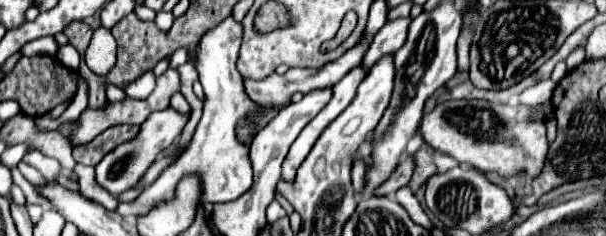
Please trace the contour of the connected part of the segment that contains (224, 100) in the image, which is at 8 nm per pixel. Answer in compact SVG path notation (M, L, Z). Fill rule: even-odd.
M233 16L225 18L215 30L209 30L197 50L195 50L195 68L199 72L199 80L205 90L205 104L203 104L203 116L197 124L195 136L191 138L189 148L177 158L179 162L173 162L167 166L161 176L147 186L139 198L133 202L121 202L117 206L117 212L125 218L133 216L139 218L155 206L155 202L167 202L171 194L175 194L175 186L181 178L187 174L197 174L201 180L201 202L231 202L239 198L243 192L247 192L253 184L253 170L251 170L251 158L249 158L249 146L239 140L237 124L249 116L259 116L261 106L257 102L251 102L247 98L247 92L243 90L243 76L237 72L235 62L239 58L239 48L243 42L243 24L235 22Z

